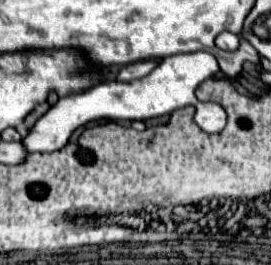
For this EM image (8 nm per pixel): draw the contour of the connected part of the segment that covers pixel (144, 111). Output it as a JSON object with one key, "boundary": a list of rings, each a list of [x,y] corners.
{"boundary":[[[183,53],[171,55],[159,61],[159,65],[143,79],[137,81],[109,81],[93,85],[81,93],[61,97],[31,129],[29,137],[23,139],[27,151],[57,151],[67,145],[71,133],[93,121],[145,121],[153,117],[163,117],[179,107],[193,105],[195,89],[209,77],[219,73],[217,60],[211,53]]]}

